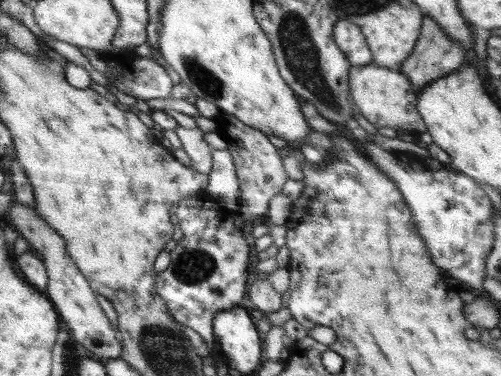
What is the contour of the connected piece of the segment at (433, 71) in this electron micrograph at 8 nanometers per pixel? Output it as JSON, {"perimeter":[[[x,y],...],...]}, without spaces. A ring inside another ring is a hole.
{"perimeter":[[[424,16],[420,40],[414,45],[412,54],[397,67],[397,70],[409,78],[413,90],[417,94],[431,82],[452,74],[464,64],[464,49],[457,42],[448,39],[447,35],[444,30],[441,30],[441,26],[434,22],[433,18]]]}

